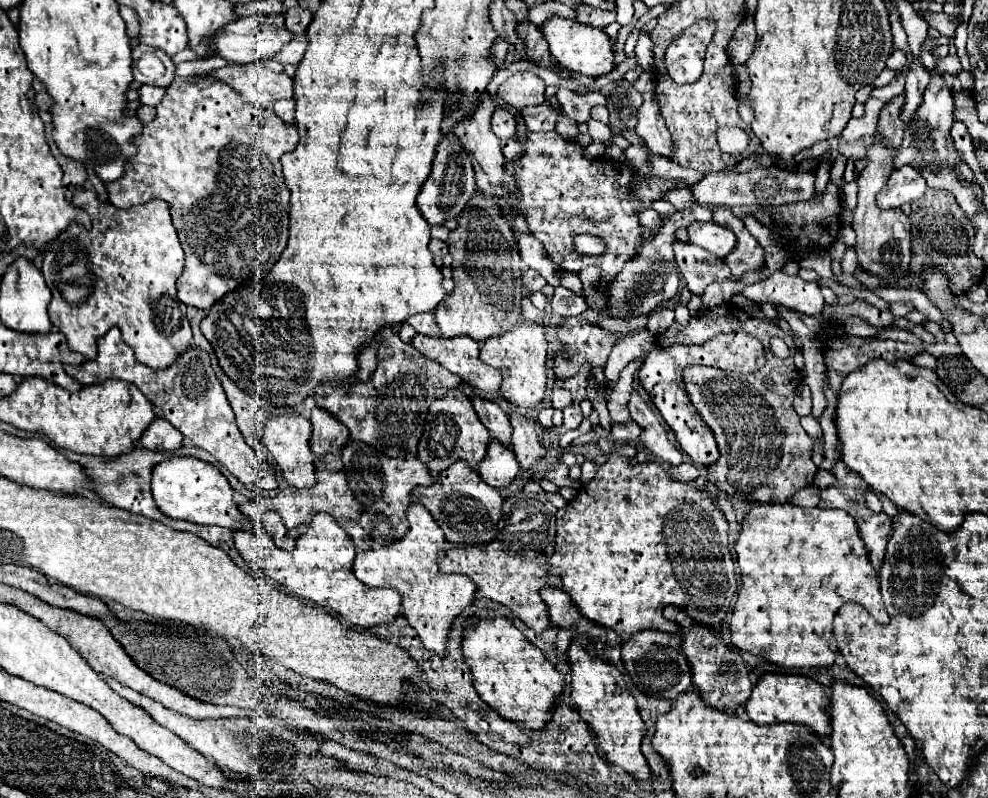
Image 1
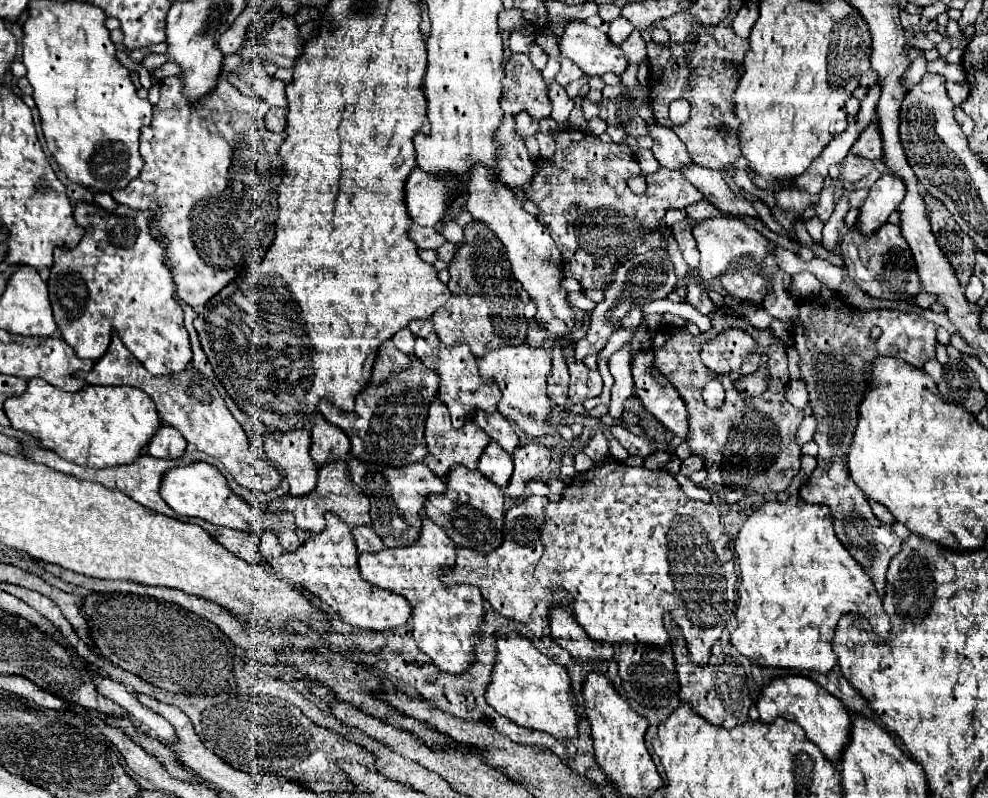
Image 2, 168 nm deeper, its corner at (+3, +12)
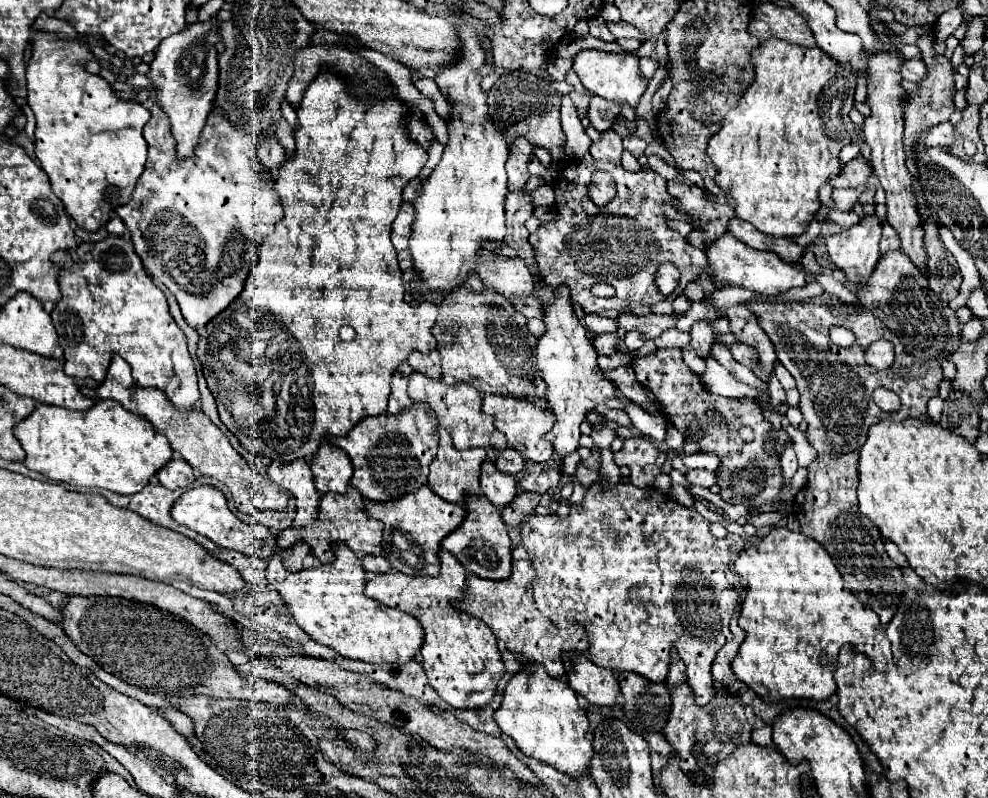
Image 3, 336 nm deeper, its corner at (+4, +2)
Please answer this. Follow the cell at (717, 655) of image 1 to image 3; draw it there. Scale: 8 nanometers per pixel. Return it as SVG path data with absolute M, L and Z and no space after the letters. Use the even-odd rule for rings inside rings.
M672 650L669 672L666 678L666 683L671 686L671 714L669 714L669 720L663 728L663 734L665 734L667 742L671 744L675 756L679 756L679 764L681 764L683 772L693 776L695 782L703 782L703 774L695 762L693 748L697 744L701 744L703 746L701 752L707 758L707 764L717 764L723 758L727 758L739 744L751 742L751 726L747 724L743 704L739 702L739 698L731 696L729 692L717 694L709 706L695 706L691 688L687 686L687 682L683 682L685 670L685 664L676 651ZM681 682L683 682L681 686L672 686Z

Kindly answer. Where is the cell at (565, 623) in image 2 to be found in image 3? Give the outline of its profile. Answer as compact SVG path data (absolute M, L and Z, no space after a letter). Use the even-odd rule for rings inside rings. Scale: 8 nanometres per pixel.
M573 654L573 670L567 672L569 686L581 694L591 706L611 708L617 704L619 680L607 670L595 666L589 658L581 654Z

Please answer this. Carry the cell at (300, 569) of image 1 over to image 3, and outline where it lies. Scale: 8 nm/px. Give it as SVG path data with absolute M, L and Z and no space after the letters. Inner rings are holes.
M335 544L333 552L335 564L297 574L287 572L277 554L267 562L267 580L281 594L281 600L297 626L303 628L315 642L353 660L371 664L405 664L407 660L415 660L419 648L423 646L423 626L413 616L391 610L363 594L367 574L351 548Z

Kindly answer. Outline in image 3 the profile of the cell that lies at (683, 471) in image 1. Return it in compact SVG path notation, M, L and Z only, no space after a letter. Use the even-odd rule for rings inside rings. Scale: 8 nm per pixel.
M689 470L689 474L685 478L687 478L687 482L703 486L703 488L711 488L717 482L717 474L707 472L707 470Z

